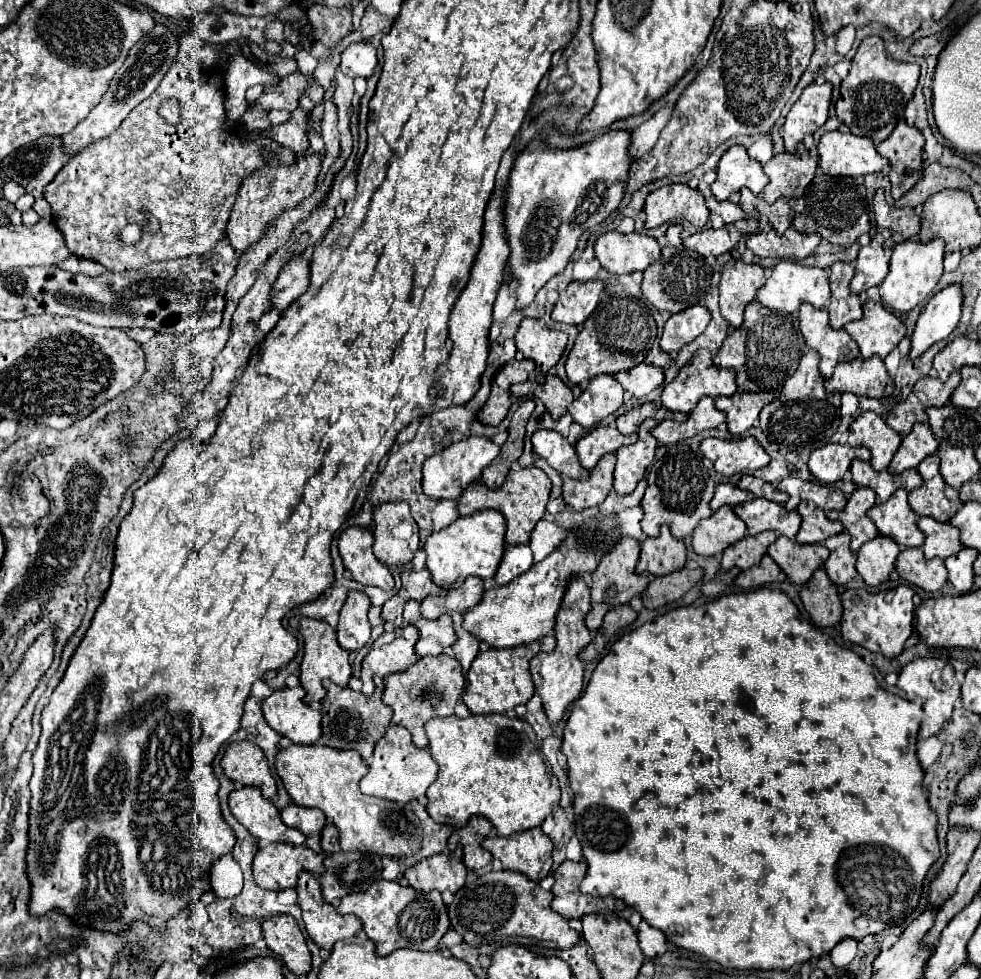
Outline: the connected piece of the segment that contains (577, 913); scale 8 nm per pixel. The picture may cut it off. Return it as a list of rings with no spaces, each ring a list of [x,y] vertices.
[[[565,860],[555,872],[555,884],[551,888],[551,892],[555,894],[553,900],[553,910],[559,912],[565,918],[583,918],[585,914],[593,914],[593,912],[621,912],[625,908],[625,904],[621,900],[615,900],[615,910],[605,910],[605,904],[599,898],[581,894],[579,886],[581,880],[585,878],[587,872],[587,864],[585,860],[579,862],[571,862]]]

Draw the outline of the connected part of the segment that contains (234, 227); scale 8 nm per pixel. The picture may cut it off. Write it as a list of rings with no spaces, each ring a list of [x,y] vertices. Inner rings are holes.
[[[307,154],[307,160],[297,160],[293,166],[275,164],[251,174],[251,178],[245,178],[227,224],[227,238],[231,246],[237,252],[243,252],[247,250],[247,246],[257,242],[263,230],[275,218],[275,214],[281,214],[281,210],[297,206],[303,198],[307,198],[315,190],[315,180],[319,170],[321,170],[319,158],[313,154]]]

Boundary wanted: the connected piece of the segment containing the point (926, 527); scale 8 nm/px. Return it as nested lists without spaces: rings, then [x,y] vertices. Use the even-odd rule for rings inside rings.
[[[919,518],[919,530],[925,534],[923,554],[927,560],[931,558],[945,560],[963,548],[959,542],[959,530],[949,524],[935,522],[933,518]]]

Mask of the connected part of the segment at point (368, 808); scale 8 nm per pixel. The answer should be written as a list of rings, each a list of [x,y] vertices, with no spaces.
[[[321,744],[289,746],[279,750],[275,768],[297,806],[323,810],[327,820],[339,828],[339,842],[345,852],[359,850],[377,856],[407,858],[421,850],[421,822],[409,806],[361,794],[359,780],[367,774],[367,764],[355,750],[335,750]]]

